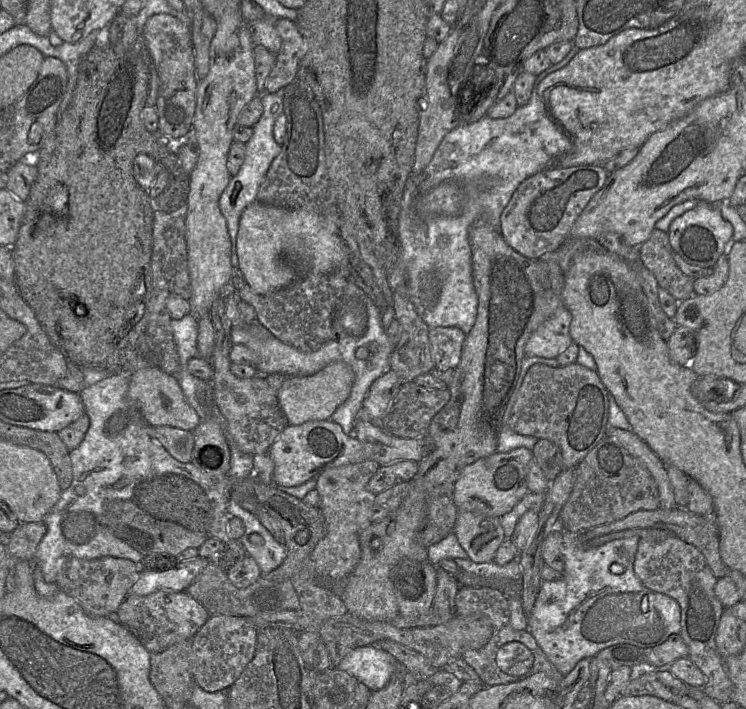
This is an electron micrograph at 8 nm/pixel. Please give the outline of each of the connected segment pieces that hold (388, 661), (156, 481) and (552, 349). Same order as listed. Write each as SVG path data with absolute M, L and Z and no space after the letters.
M377 645L356 647L336 668L346 671L371 691L384 688L398 666L397 659Z
M179 474L154 476L136 486L132 500L153 517L171 521L197 533L207 533L213 521L213 508L206 491L193 480Z
M565 308L558 309L532 333L525 345L527 356L556 358L572 343L570 324L572 315Z

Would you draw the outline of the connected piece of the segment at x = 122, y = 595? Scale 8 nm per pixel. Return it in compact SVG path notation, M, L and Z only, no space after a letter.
M103 557L82 560L71 558L62 567L55 583L61 591L71 596L87 615L108 617L115 615L141 572L139 565L128 559Z

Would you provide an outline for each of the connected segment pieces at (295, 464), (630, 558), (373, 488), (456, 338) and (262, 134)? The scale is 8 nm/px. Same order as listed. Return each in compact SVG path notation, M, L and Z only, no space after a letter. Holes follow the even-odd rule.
M331 420L307 421L285 427L270 446L268 454L274 462L274 482L285 487L299 486L316 479L328 469L368 460L362 443L356 437L345 434L342 427Z
M562 529L562 554L564 556L564 562L565 567L562 572L563 576L559 580L553 580L553 581L546 581L542 580L536 597L535 605L532 609L531 614L527 617L527 630L533 635L535 638L538 646L545 654L548 661L557 669L557 671L561 675L566 675L569 672L571 672L576 664L581 659L591 659L596 656L596 654L601 651L604 648L618 645L618 644L630 644L633 646L636 646L638 648L641 648L643 650L653 648L655 646L660 645L664 641L668 639L668 637L671 634L679 634L681 631L681 609L678 604L678 602L662 593L654 592L648 588L646 588L638 579L638 577L635 575L633 564L635 555L638 549L638 544L640 537L639 536L633 536L629 538L623 538L623 539L616 539L613 541L610 541L600 547L596 548L587 548L584 543L581 540L581 533L574 533L568 530ZM612 564L619 564L623 566L624 571L621 574L614 574L611 571L611 565Z
M411 460L379 466L375 474L368 481L366 488L374 495L377 495L396 484L411 481L417 472L418 463Z
M431 327L429 329L430 350L435 368L447 370L458 366L465 335L456 327Z
M284 89L274 93L261 93L260 100L263 106L263 113L259 121L253 126L253 134L245 144L245 158L239 172L230 178L230 181L219 198L219 207L226 219L228 233L231 239L231 264L234 272L238 273L238 257L236 253L236 238L239 230L239 221L243 210L257 200L260 185L264 181L266 173L274 160L280 153L281 145L273 136L273 128L276 119L283 113Z

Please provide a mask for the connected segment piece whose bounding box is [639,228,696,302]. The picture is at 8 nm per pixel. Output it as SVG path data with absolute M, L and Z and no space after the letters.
M655 228L649 239L639 247L639 259L653 273L658 285L681 302L696 294L695 279L677 266L672 252L668 232Z

